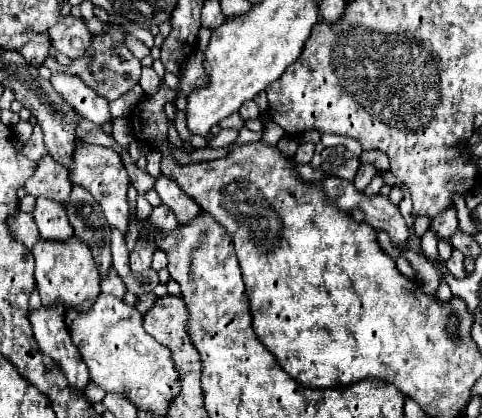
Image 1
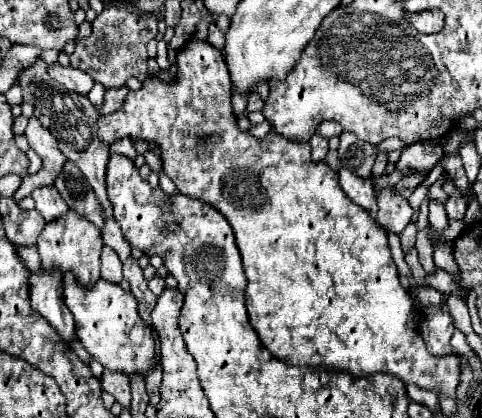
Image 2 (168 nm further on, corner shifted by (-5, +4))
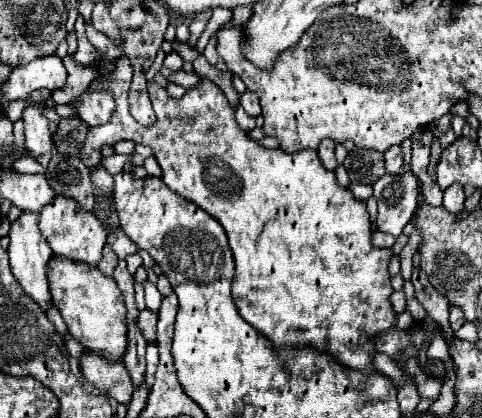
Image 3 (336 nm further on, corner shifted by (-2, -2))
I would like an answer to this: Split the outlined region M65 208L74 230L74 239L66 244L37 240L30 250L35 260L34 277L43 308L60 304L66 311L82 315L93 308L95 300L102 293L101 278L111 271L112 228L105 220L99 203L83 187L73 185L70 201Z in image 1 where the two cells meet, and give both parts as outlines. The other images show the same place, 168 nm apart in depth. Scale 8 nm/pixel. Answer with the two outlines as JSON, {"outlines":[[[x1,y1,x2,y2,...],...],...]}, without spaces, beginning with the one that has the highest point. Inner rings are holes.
{"outlines":[[[73,185,65,208,74,239,87,244,99,276,103,278,112,268,112,228,105,220,102,208,91,193,78,185]],[[76,239,66,244,37,240,30,251,35,260,34,277,43,308,52,308,55,304,60,304,66,311,78,312,80,315,90,312,95,300,102,293,102,277,99,276,87,244]]]}

